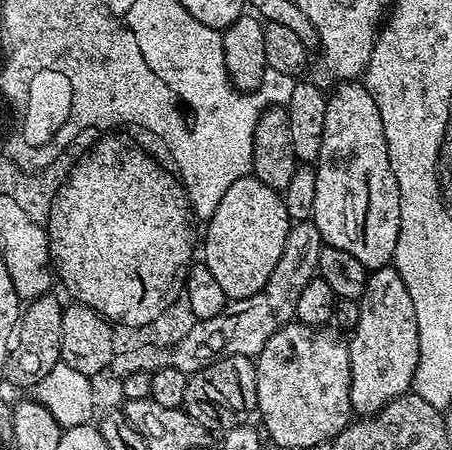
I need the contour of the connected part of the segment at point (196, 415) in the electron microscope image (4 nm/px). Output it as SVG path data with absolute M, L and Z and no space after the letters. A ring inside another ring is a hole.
M243 355L224 357L211 363L206 369L192 374L187 383L187 399L183 408L191 415L191 419L195 419L203 428L210 431L216 431L216 429L226 431L240 425L250 424L251 418L249 416L254 416L257 413L257 366L254 358Z

